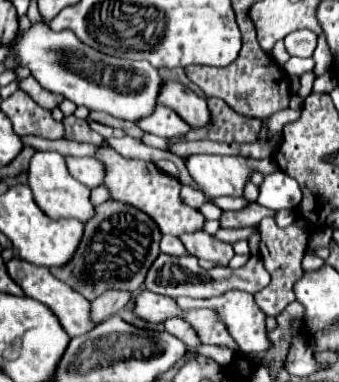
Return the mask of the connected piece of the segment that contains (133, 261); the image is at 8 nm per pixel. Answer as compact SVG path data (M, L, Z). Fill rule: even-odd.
M108 200L96 208L96 216L86 224L76 256L64 268L50 268L50 272L88 300L98 296L96 286L116 288L118 276L124 276L126 282L128 274L132 274L132 286L124 284L124 288L136 292L144 284L154 258L160 254L160 238L162 232L158 230L158 224L146 212ZM128 266L132 266L132 270L128 270Z

